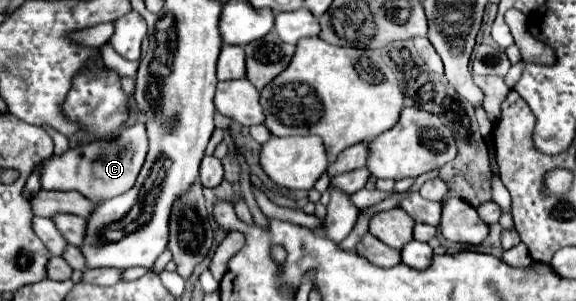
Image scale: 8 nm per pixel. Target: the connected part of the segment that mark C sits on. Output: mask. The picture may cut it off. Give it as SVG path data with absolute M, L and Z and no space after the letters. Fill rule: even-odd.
M139 119L133 127L125 127L117 143L85 143L77 149L69 149L63 155L51 155L43 159L35 169L39 171L41 189L59 189L59 191L79 191L95 205L111 197L125 193L133 187L141 165L147 155L147 133L145 121Z

